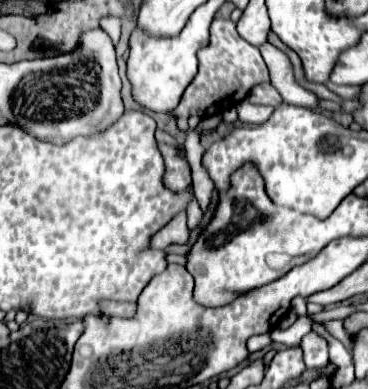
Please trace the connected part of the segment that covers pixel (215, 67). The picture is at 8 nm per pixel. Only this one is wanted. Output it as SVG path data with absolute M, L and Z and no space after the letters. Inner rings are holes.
M221 18L213 20L211 40L205 48L197 52L197 58L199 58L199 72L193 78L193 82L185 88L179 106L173 110L177 122L187 122L187 118L193 114L199 116L211 114L211 106L217 102L227 102L227 106L239 104L255 84L269 80L269 70L261 52L247 40L237 38L237 28L233 20L221 20Z

